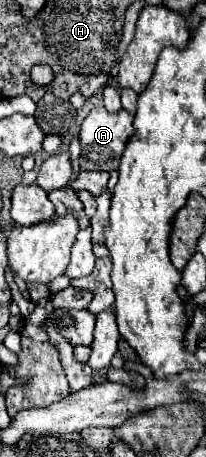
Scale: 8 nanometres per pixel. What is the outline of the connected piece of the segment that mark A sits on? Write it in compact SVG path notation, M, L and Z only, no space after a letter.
M94 106L90 114L86 116L78 138L82 144L82 154L80 154L80 168L82 170L98 170L98 172L112 172L118 170L120 156L128 144L128 138L134 134L132 126L134 116L128 114L126 110L120 110L118 114L110 114L104 106Z

